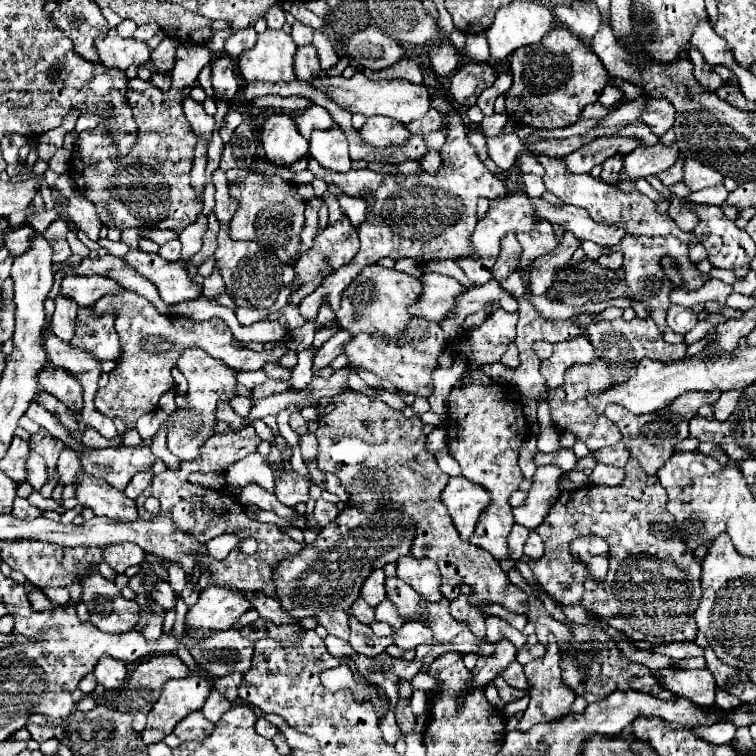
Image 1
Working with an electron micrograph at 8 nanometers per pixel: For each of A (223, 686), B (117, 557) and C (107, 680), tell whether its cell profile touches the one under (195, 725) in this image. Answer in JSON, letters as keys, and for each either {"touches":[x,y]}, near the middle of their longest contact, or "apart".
{"A":"apart","B":"apart","C":"apart"}

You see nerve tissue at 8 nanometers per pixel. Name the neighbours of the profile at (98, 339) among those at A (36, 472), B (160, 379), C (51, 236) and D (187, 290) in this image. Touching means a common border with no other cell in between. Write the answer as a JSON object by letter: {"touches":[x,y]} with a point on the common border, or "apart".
{"A":"apart","B":{"touches":[120,344]},"C":"apart","D":"apart"}

